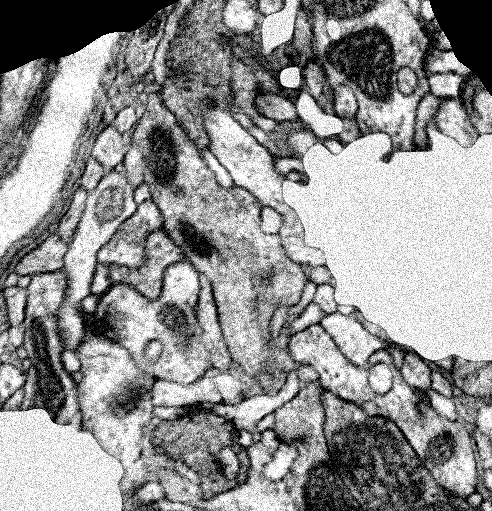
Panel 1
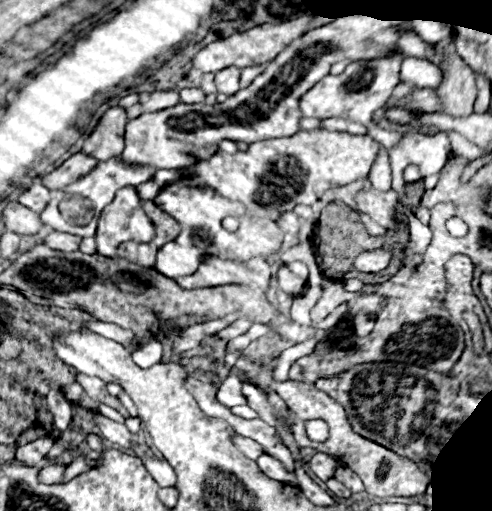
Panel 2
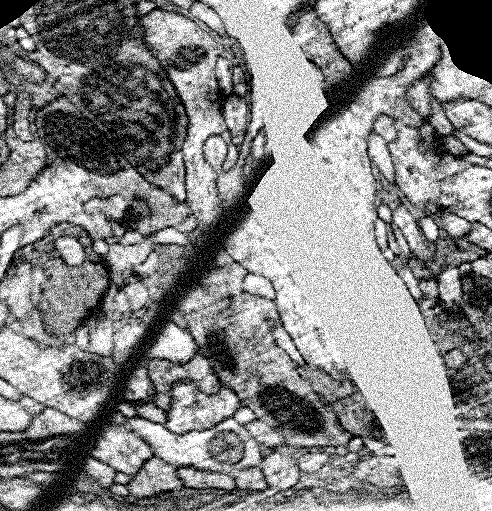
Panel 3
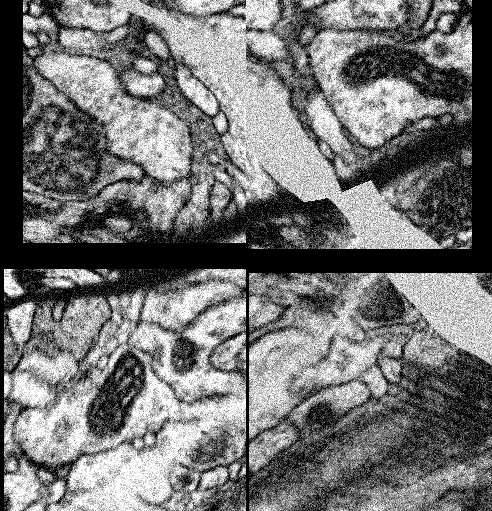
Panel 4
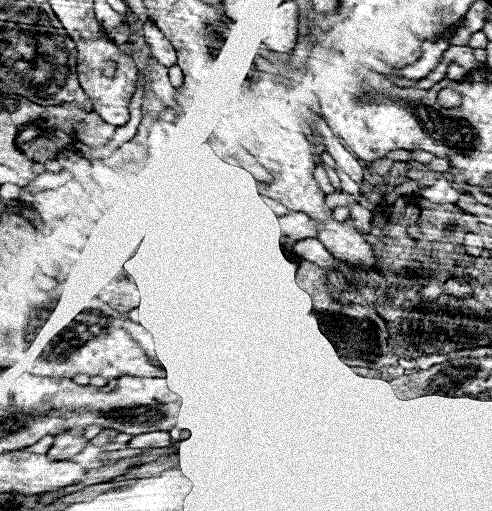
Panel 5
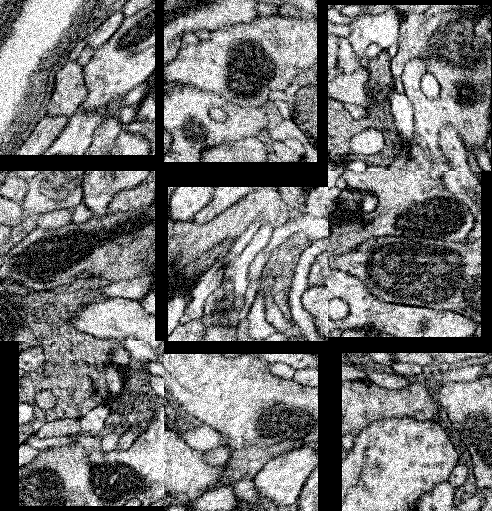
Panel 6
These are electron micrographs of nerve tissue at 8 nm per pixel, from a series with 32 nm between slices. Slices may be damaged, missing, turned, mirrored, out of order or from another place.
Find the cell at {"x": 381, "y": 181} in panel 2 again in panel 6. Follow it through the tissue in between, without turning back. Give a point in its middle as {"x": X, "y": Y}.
{"x": 348, "y": 63}

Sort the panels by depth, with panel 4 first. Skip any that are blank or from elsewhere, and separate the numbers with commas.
4, 5, 6, 2, 3, 1

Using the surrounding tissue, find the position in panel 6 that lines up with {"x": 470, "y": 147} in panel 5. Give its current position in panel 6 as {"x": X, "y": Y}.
{"x": 96, "y": 478}

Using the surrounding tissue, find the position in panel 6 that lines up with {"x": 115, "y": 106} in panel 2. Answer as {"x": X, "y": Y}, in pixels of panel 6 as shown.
{"x": 65, "y": 64}

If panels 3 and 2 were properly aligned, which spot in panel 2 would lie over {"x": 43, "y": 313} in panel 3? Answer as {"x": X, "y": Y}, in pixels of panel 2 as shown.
{"x": 351, "y": 211}

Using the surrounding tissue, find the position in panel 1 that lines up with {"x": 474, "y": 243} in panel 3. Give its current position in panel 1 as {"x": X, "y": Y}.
{"x": 335, "y": 103}

